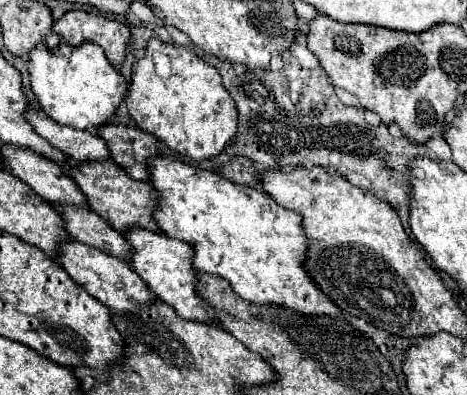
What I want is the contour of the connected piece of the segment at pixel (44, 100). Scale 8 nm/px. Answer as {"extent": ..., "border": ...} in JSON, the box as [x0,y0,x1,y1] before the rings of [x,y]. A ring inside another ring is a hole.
{"extent":[27,44,129,130],"border":[[[61,44],[53,52],[45,46],[37,46],[29,54],[27,68],[31,74],[31,88],[45,114],[57,124],[77,130],[97,130],[109,124],[129,90],[125,76],[109,64],[105,52],[97,44],[83,44],[77,48]]]}

